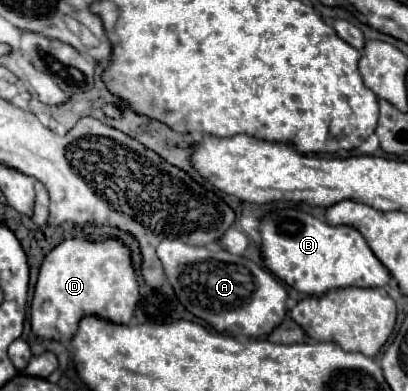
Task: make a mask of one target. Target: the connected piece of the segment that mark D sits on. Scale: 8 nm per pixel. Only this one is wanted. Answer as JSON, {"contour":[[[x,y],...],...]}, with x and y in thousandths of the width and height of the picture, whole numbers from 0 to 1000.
{"contour":[[[162,609],[113,650],[98,680],[74,783],[78,844],[113,870],[167,875],[206,803],[240,803],[289,829],[319,829],[338,767],[343,731],[324,680],[324,639],[294,609]]]}

